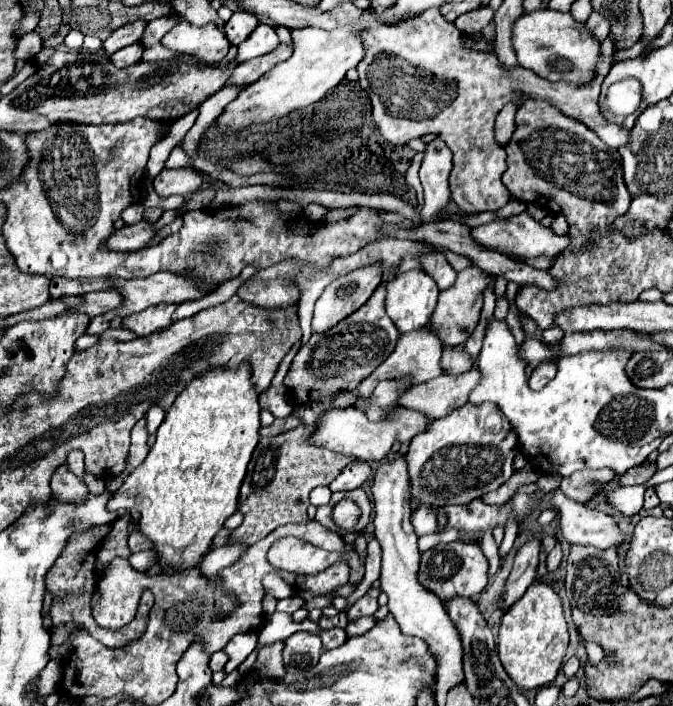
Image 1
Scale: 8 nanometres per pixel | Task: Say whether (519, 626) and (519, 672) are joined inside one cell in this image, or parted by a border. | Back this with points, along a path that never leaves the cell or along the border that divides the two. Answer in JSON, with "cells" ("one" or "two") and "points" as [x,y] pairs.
{"cells":"one","points":[[523,657]]}

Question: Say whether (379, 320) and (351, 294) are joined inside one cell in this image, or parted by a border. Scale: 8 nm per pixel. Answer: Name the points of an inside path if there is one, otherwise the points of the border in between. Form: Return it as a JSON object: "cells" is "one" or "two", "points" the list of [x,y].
{"cells":"two","points":[[312,334],[323,334],[325,331],[330,331],[335,325],[343,322],[343,319],[354,314],[371,298],[375,289],[382,282]]}

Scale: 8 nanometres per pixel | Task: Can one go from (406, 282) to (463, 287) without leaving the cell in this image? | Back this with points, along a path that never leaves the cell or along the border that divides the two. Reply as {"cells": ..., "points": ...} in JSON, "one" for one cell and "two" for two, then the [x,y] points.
{"cells":"two","points":[[428,326],[431,317],[434,315],[440,291]]}

